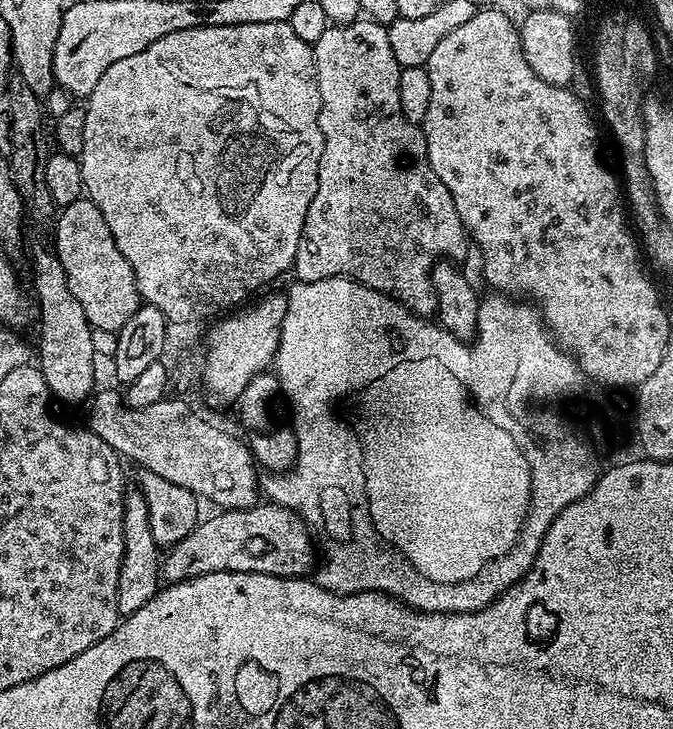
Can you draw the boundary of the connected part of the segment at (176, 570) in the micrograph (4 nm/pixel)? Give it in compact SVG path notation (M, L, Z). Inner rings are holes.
M260 502L254 508L229 508L214 514L216 515L210 518L205 517L182 542L167 551L161 561L161 575L167 583L180 583L186 579L200 577L202 574L222 572L304 578L313 571L318 560L314 551L313 533L289 508L271 502Z

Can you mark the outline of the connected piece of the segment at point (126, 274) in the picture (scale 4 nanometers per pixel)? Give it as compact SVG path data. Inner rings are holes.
M81 198L63 205L55 220L54 251L62 262L62 270L66 270L66 278L70 282L74 298L78 298L93 329L100 331L101 328L109 334L119 332L140 309L142 301L134 270L130 262L122 258L122 250L118 250L114 234L110 234L110 226L106 224L106 218L102 218L102 210L98 210L92 200Z

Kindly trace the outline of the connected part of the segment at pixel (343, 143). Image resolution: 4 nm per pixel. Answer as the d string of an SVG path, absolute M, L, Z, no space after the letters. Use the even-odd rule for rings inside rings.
M357 18L349 24L332 24L322 38L314 45L314 66L318 78L318 94L320 95L320 129L324 135L324 149L318 166L318 190L314 194L314 202L310 202L310 210L306 210L306 222L302 226L302 234L296 251L294 273L297 281L312 285L319 280L333 278L351 278L361 284L369 284L379 292L395 293L395 288L404 288L408 280L429 279L434 261L441 255L440 248L448 248L451 244L460 244L466 240L464 223L458 218L458 210L454 210L454 198L450 198L450 190L442 186L442 178L434 174L426 154L426 138L421 125L412 124L402 114L402 102L398 102L398 78L401 66L394 58L394 50L390 50L390 38L387 27L376 20Z

